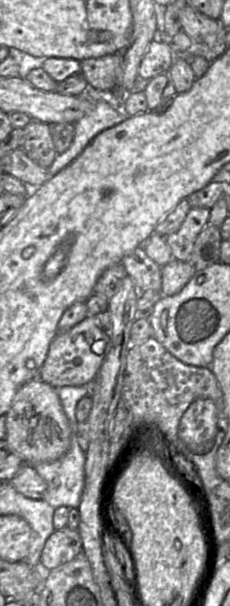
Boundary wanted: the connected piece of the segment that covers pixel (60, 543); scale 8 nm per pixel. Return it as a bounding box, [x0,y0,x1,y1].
[40,527,82,571]

